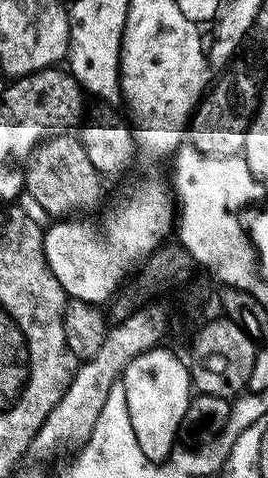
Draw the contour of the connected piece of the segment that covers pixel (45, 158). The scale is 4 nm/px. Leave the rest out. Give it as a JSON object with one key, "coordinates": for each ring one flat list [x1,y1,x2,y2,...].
{"coordinates":[[63,132,45,138,26,161,25,193,30,194,50,214,51,219,66,220,71,216,82,216,85,210,94,210,102,202,104,179,92,168,88,152,84,152,81,137]]}

